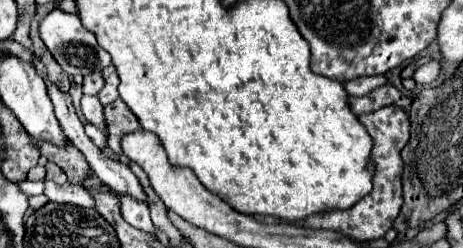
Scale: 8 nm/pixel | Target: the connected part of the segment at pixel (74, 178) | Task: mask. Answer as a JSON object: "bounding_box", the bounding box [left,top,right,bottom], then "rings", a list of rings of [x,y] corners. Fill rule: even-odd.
{"bounding_box":[36,141,92,183],"rings":[[[36,141],[36,143],[48,161],[56,163],[58,167],[62,167],[62,171],[68,173],[68,179],[72,183],[80,183],[80,179],[84,179],[84,175],[92,173],[92,169],[88,167],[88,161],[72,143],[66,147],[56,147],[56,145],[44,143],[44,141]]]}

